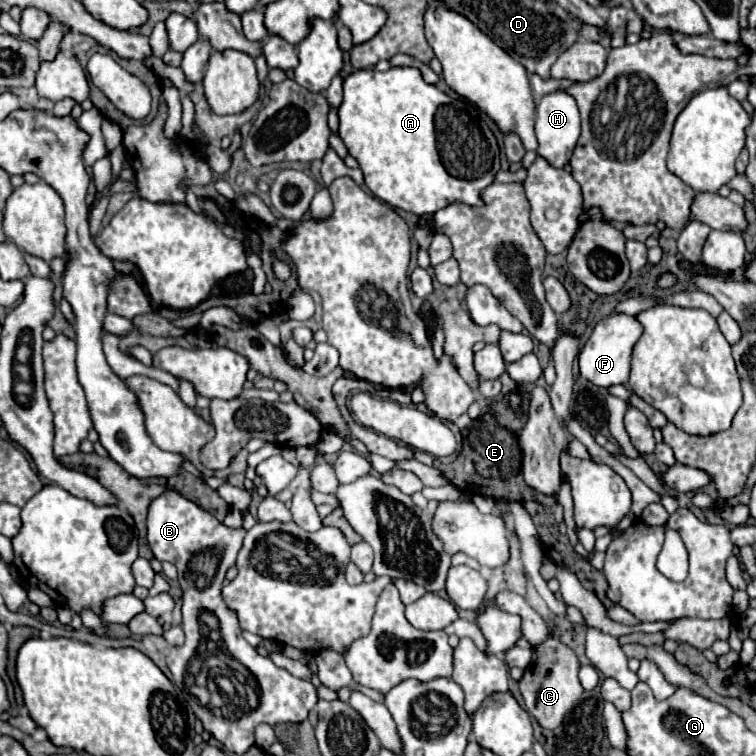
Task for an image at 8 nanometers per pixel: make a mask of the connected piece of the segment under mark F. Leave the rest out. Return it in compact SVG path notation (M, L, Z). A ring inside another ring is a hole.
M610 315L602 319L578 355L580 377L596 387L626 385L630 375L632 347L640 339L640 335L642 335L642 325L632 315Z

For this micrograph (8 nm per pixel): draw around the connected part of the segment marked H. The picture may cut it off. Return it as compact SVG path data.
M556 91L550 95L544 95L542 101L536 107L536 125L534 125L536 137L538 137L538 155L544 157L552 167L562 169L576 147L576 141L580 137L580 113L576 107L576 101L566 91Z

